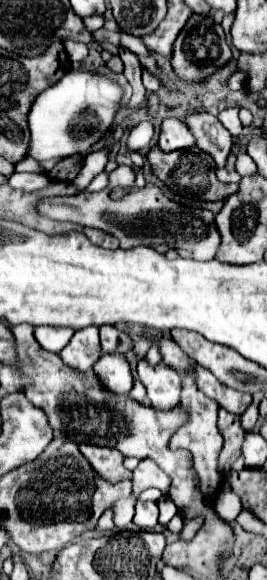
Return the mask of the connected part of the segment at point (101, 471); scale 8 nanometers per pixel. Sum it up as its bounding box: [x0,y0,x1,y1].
[80,443,132,483]

